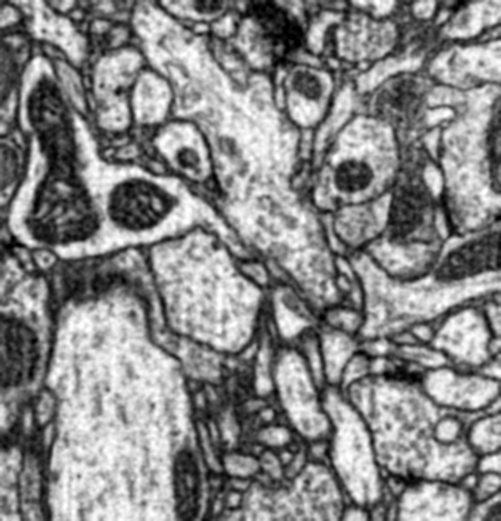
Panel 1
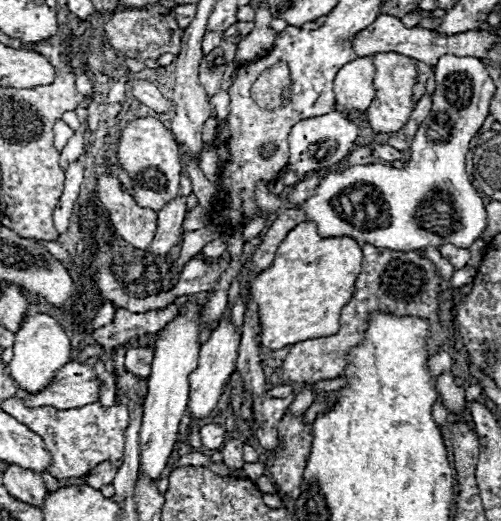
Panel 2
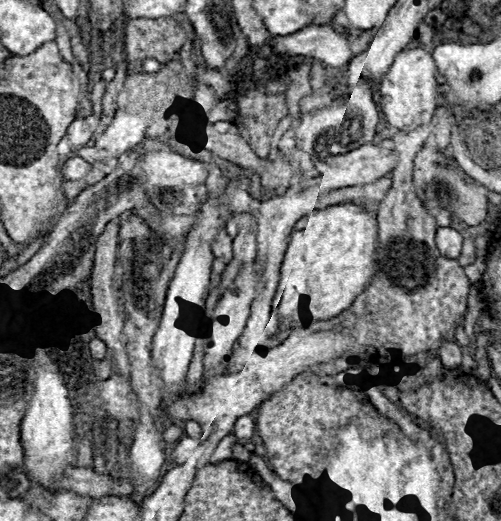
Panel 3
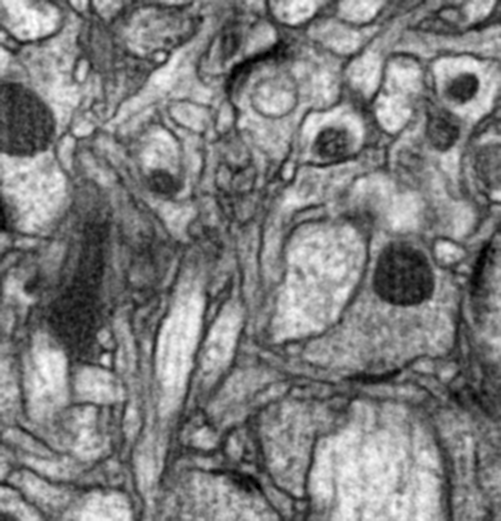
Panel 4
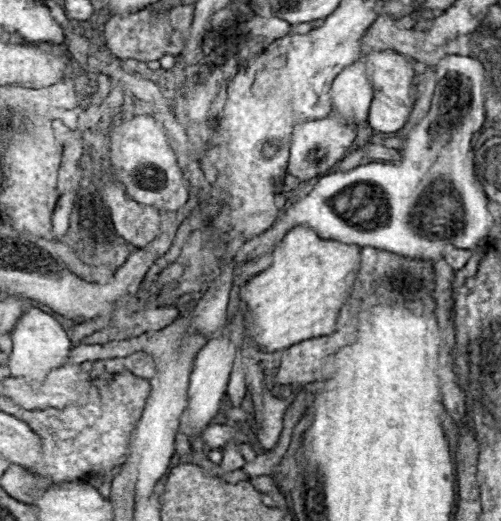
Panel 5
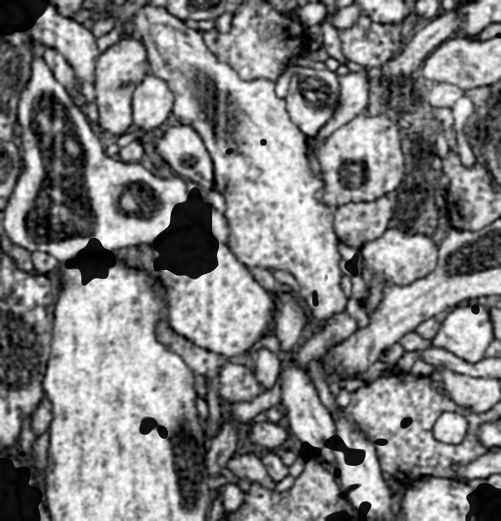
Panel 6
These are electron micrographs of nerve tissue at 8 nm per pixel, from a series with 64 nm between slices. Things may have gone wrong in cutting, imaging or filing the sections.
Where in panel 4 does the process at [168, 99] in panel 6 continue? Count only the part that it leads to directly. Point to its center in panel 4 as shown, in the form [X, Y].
[363, 74]

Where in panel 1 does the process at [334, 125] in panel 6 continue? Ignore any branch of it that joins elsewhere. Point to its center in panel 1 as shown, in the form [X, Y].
[344, 103]

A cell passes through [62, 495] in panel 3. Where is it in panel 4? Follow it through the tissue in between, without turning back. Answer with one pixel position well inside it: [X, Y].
[53, 499]

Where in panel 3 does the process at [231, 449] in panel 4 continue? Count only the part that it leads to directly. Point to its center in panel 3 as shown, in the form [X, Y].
[245, 428]

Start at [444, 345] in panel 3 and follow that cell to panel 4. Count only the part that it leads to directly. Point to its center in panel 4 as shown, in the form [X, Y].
[450, 370]

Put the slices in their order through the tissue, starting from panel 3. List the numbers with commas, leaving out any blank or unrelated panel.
3, 4, 2, 5, 1, 6

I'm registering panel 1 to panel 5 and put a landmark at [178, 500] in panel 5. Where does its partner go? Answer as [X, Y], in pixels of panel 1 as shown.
[322, 500]

